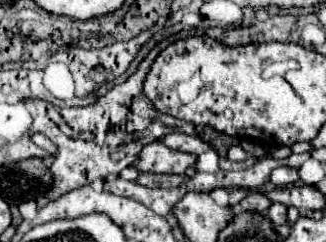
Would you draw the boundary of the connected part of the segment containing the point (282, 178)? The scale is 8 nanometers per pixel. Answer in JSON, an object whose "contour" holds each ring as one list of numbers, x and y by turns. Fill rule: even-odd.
{"contour":[[278,167,272,171,272,183,276,187,288,187,288,185,294,185,298,181,298,169,292,169,292,167]]}

